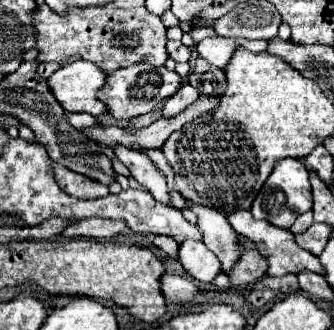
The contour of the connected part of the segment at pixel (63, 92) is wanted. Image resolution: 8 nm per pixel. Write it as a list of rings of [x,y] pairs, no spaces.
[[[74,61],[62,65],[48,77],[48,85],[60,105],[70,113],[90,113],[94,117],[106,113],[106,105],[96,99],[100,85],[104,85],[106,73],[92,61]]]

